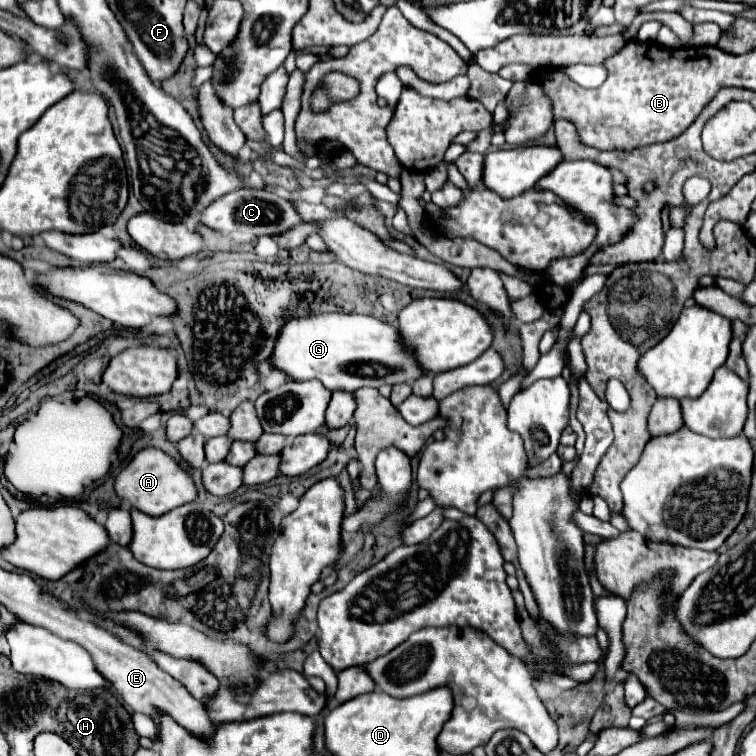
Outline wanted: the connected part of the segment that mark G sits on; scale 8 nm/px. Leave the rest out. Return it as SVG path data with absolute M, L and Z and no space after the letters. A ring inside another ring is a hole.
M308 313L290 317L286 325L280 327L270 361L274 369L286 373L294 381L318 379L330 391L344 389L350 393L360 387L380 387L384 383L412 383L424 375L412 353L400 345L398 327L358 313ZM360 365L378 365L382 375L378 369L370 369L370 375L362 375L358 371Z

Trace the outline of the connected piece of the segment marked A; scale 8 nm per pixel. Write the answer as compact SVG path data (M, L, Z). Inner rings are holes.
M146 447L134 455L134 459L118 473L114 489L126 505L150 517L154 515L160 517L196 499L196 487L192 483L192 477L176 461L172 461L164 451L154 449L154 447Z

